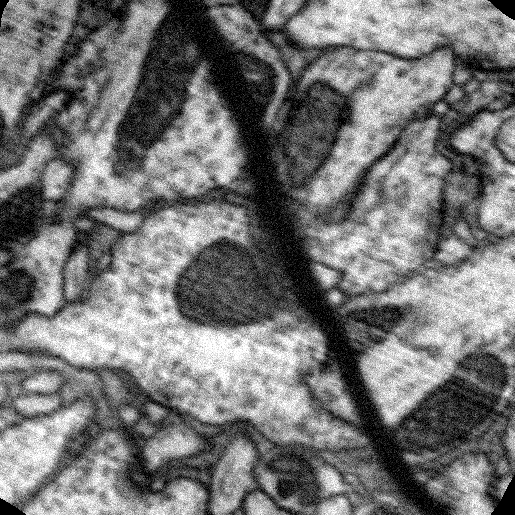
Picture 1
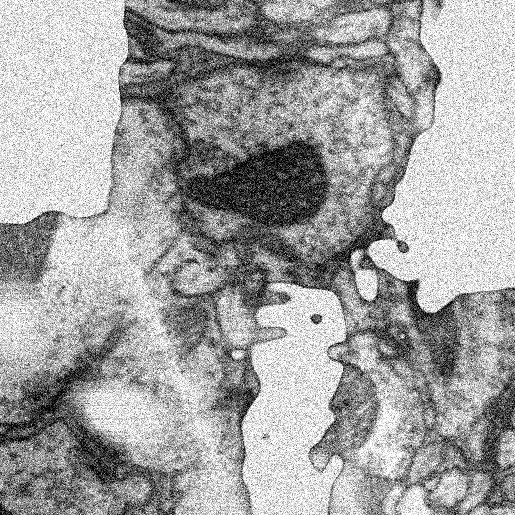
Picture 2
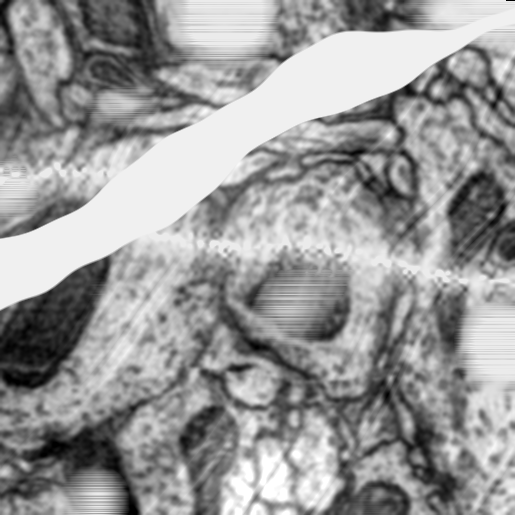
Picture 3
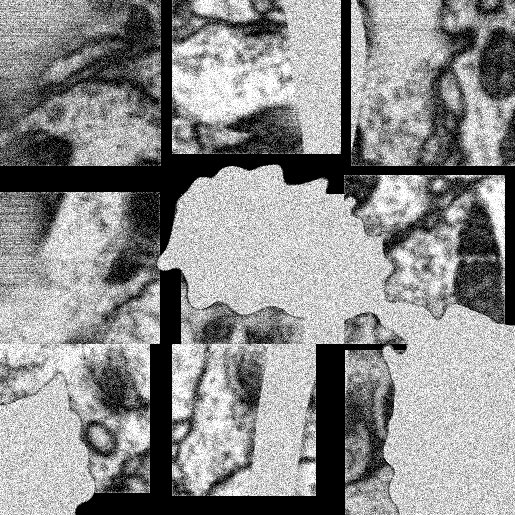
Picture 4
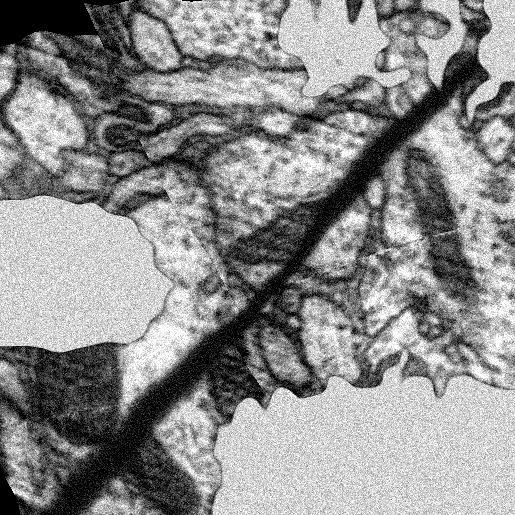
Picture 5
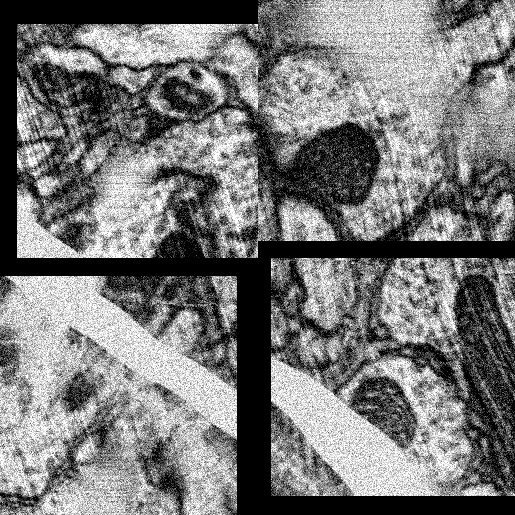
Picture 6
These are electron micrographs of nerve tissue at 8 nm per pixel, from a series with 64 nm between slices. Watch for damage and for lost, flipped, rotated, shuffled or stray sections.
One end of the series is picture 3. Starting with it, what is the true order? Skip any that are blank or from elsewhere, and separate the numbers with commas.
3, 5, 2, 4, 1, 6

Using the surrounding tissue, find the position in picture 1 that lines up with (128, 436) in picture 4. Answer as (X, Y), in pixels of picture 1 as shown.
(488, 132)

